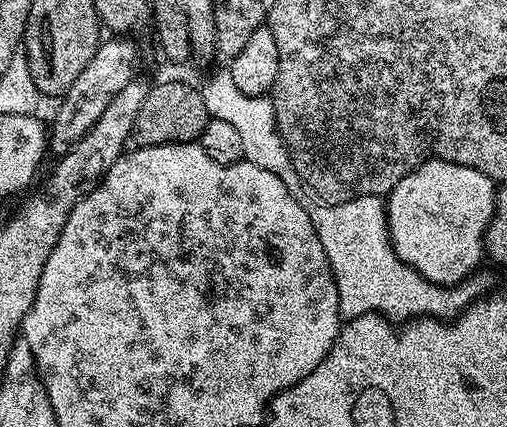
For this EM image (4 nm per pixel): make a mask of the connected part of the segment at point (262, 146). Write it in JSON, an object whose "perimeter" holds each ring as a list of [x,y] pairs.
{"perimeter":[[[227,70],[214,73],[205,84],[202,84],[201,92],[209,117],[213,120],[230,122],[230,126],[234,126],[234,131],[241,136],[244,160],[254,166],[262,166],[262,170],[270,170],[270,174],[282,178],[282,182],[291,192],[299,193],[302,185],[298,174],[292,169],[288,147],[276,129],[276,115],[271,99],[268,96],[242,94],[242,90],[234,86],[234,78],[230,78]]]}

